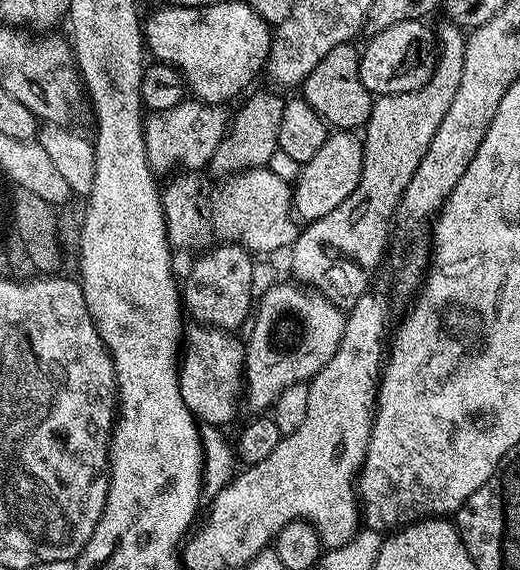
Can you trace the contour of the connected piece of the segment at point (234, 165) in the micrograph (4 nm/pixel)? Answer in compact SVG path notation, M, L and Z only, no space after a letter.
M273 89L270 90L258 90L255 94L247 93L246 103L232 114L226 137L222 139L211 158L210 166L216 173L222 174L221 176L231 176L242 170L265 167L272 152L279 150L280 116L284 116L284 104L287 99L283 95L273 94L273 92L278 93Z

